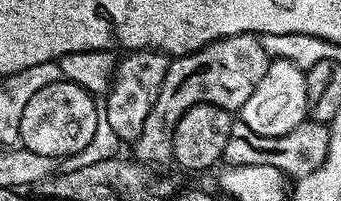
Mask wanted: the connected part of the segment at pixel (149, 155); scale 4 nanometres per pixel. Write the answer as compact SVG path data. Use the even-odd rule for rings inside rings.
M242 33L232 37L222 37L211 41L197 51L176 57L165 71L165 83L157 94L157 103L145 119L145 128L134 141L134 160L144 165L159 167L172 160L173 131L175 125L194 105L216 105L228 111L242 110L245 99L257 91L257 83L271 66L272 59L267 56L260 38L254 33Z

